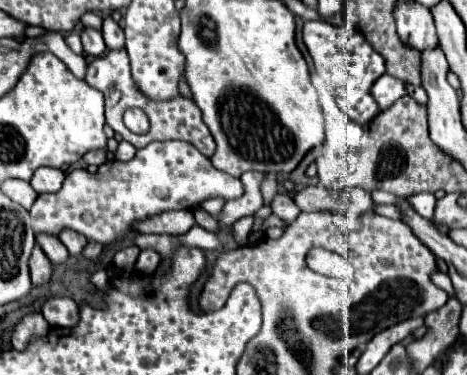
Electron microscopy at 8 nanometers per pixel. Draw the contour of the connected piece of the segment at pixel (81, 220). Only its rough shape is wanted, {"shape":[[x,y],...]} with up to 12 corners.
{"shape":[[151,142],[39,194],[35,232],[109,244],[135,220],[243,196],[189,142]]}

